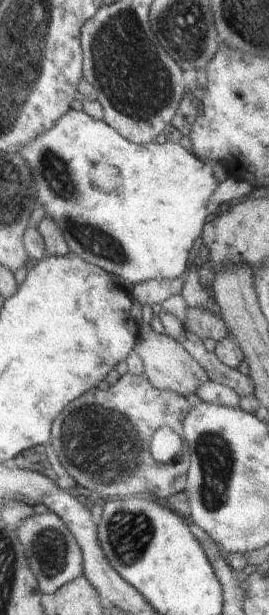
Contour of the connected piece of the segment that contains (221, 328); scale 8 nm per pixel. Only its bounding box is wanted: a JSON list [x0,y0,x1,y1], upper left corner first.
[185,308,229,340]

